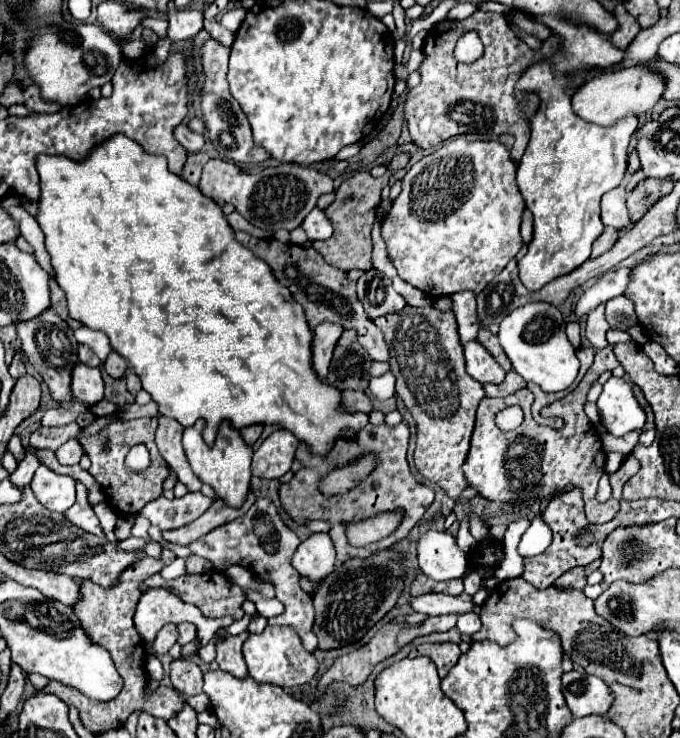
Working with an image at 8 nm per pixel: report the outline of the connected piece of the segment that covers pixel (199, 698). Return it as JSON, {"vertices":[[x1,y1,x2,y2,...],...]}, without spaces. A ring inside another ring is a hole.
{"vertices":[[205,693,188,697,186,698,186,702,188,702,197,713,201,713,210,708,210,700]]}

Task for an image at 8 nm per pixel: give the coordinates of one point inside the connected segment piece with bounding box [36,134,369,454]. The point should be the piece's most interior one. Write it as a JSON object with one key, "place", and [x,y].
{"place":[144,257]}

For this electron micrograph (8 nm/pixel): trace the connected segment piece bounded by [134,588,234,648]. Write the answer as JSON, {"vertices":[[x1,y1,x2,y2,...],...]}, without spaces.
{"vertices":[[146,588,146,590,144,590,144,596,142,596,140,602,138,602,138,610,136,610,136,618,134,618,136,630,138,630,138,634,142,636,144,646,150,646,150,644,154,642,154,636,158,634,158,630,160,630,164,624,174,623,177,625,182,622,193,623,196,628,198,628,196,644,198,644,198,648,202,648,202,646,206,646,206,644,212,640,212,636,214,636,214,632,216,632,218,628,228,627,234,620,230,616,223,618,206,618,206,616,202,616,202,612,200,612,196,606,182,602,174,592,170,592,170,590,166,590,166,588]]}

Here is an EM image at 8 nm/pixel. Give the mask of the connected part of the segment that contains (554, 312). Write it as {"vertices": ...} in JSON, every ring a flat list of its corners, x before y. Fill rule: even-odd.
{"vertices":[[530,302,510,312,500,322,500,346,512,362,512,368,528,382,536,382,544,392,560,392,568,388,580,368,576,348,566,338,566,322,554,304]]}

